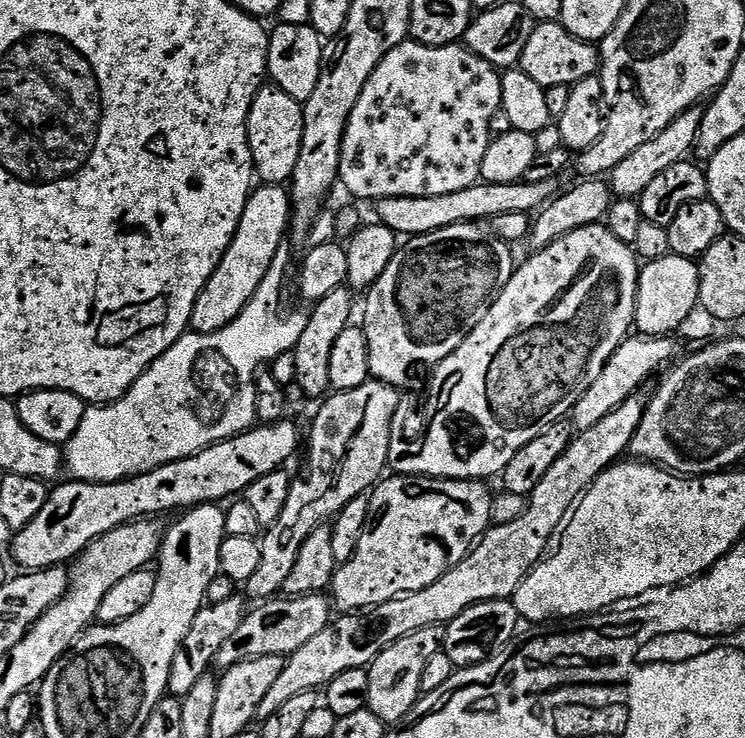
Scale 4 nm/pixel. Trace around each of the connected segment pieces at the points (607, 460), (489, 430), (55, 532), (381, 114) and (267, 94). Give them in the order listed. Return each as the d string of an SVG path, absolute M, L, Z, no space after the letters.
M637 394L626 398L626 402L622 402L618 410L610 410L602 422L594 422L594 426L577 431L572 437L572 445L564 451L562 458L558 458L558 462L554 462L554 466L550 466L546 478L542 478L542 482L538 482L532 491L530 503L523 514L514 518L514 522L489 527L468 557L457 568L442 574L438 582L417 592L396 596L390 602L382 602L373 608L337 615L337 620L335 617L329 622L322 634L310 638L306 646L294 650L294 654L285 659L282 674L278 674L274 686L270 686L266 698L262 698L256 720L263 722L270 718L270 714L275 714L284 703L290 702L294 694L323 690L346 670L368 668L372 660L382 654L382 650L406 638L411 632L447 625L449 620L458 618L458 614L472 604L507 600L514 595L528 573L545 559L554 542L559 541L566 526L570 526L570 518L574 518L574 510L578 510L590 486L625 455L623 452L631 449L646 407L645 397L642 397Z
M603 223L591 224L590 226L582 226L582 230L574 230L570 234L566 234L562 238L555 240L550 246L546 246L540 252L532 252L529 260L525 264L521 263L516 271L512 273L510 282L506 282L506 286L500 291L500 296L490 306L490 310L486 314L486 318L482 318L482 322L478 322L476 329L462 342L462 346L458 346L458 350L454 350L454 354L450 354L445 360L437 366L431 373L432 381L428 384L428 404L424 404L420 408L420 412L408 408L407 403L400 403L398 410L394 414L394 422L390 430L390 454L388 455L388 468L398 476L436 476L439 480L483 480L487 481L488 476L499 477L503 473L504 467L510 462L510 458L514 458L514 454L518 454L518 450L522 450L522 446L526 446L526 442L534 442L534 438L538 438L538 434L542 434L542 430L546 430L551 424L561 423L571 413L572 407L575 406L582 398L582 394L586 394L586 390L590 390L590 386L594 386L598 374L602 374L602 370L606 366L606 362L610 362L610 358L614 354L614 350L618 350L618 346L622 346L622 342L627 340L633 331L636 323L636 295L638 294L638 282L640 281L641 261L638 259L633 245L622 242L618 238L614 238L614 234Z
M285 418L276 424L253 426L238 436L203 448L197 456L187 456L163 464L153 472L142 472L112 484L89 484L86 480L73 479L69 479L68 484L57 483L57 488L49 491L46 506L42 506L38 518L13 535L11 559L16 559L21 569L30 572L59 568L75 561L95 540L123 524L156 518L159 512L172 512L175 508L187 510L197 504L215 504L239 497L251 484L258 482L258 478L281 471L284 463L295 454L296 447L299 444L301 447L302 432L300 436L290 421Z
M411 38L404 43L394 46L382 62L370 74L370 82L362 90L358 98L358 106L350 114L350 122L346 126L346 134L342 138L342 154L340 155L340 179L339 183L344 184L344 188L352 196L357 196L360 200L385 200L395 196L437 196L438 194L454 194L458 190L466 190L471 184L480 180L482 170L482 158L486 158L488 141L493 139L490 130L490 118L501 111L500 99L502 98L502 86L500 85L501 73L492 65L487 64L482 58L478 58L469 48L461 46L459 43L447 44L446 46L426 46Z
M268 82L258 90L248 115L248 145L252 155L255 175L265 185L284 186L291 181L294 166L302 154L302 130L304 129L304 106L301 101L290 98L286 90Z

